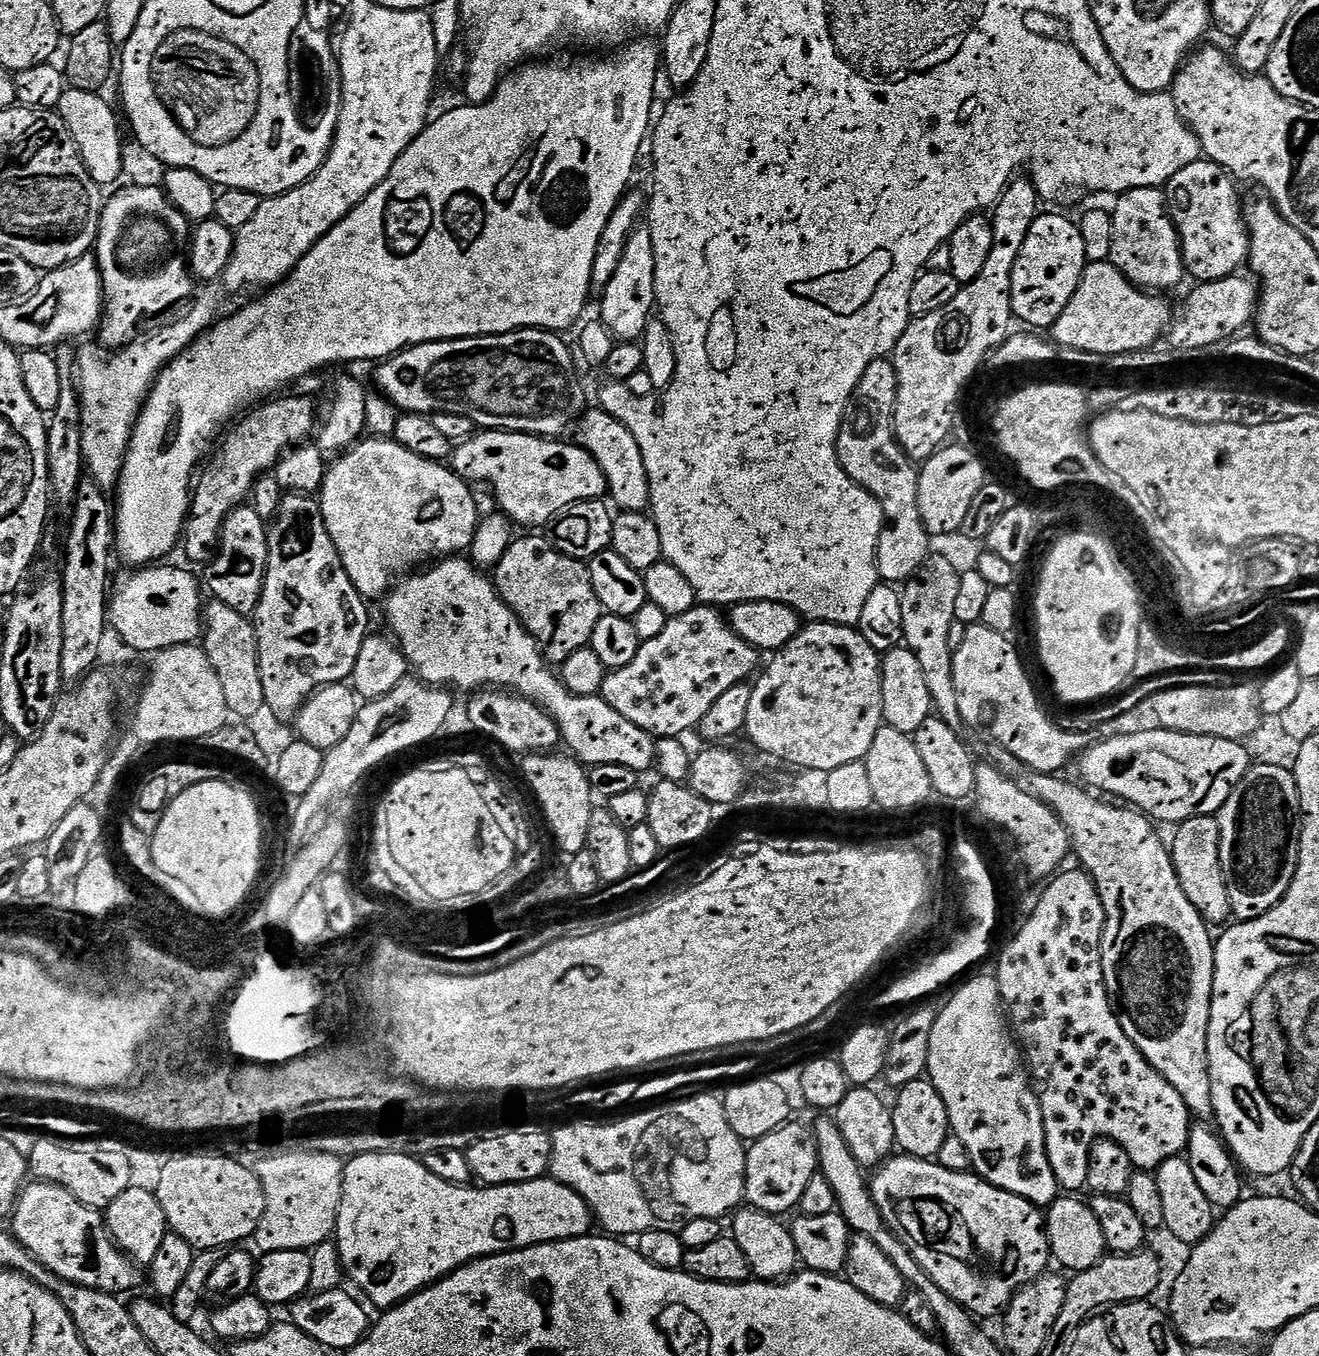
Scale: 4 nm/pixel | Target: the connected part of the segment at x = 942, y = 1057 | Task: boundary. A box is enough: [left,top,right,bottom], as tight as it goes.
[926,976,1030,1152]

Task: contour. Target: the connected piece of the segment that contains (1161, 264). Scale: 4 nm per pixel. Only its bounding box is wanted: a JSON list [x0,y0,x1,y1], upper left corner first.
[1111,188,1185,290]

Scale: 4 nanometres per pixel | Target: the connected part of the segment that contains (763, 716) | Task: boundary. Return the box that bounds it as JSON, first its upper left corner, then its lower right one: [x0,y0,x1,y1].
[744,622,885,774]

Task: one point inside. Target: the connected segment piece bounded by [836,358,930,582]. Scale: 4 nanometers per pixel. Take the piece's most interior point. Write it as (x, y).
(867, 450)

